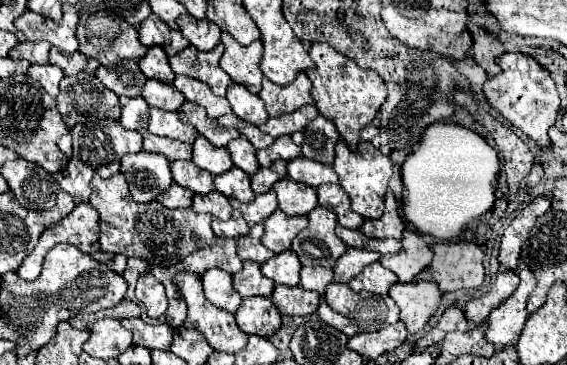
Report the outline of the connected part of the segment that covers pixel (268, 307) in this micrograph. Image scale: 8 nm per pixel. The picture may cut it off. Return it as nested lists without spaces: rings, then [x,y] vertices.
[[[252,296],[244,298],[238,312],[236,312],[236,322],[242,332],[246,334],[256,334],[270,338],[276,334],[282,326],[282,314],[274,306],[272,298],[266,296]]]

